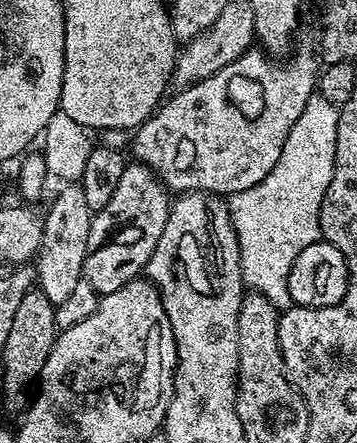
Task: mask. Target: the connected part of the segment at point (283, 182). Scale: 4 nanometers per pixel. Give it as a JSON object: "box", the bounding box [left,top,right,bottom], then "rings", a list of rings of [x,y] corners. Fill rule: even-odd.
{"box":[227,93,340,309],"rings":[[[313,93],[302,117],[282,145],[278,165],[250,189],[227,196],[230,221],[238,237],[244,282],[253,292],[264,295],[278,309],[293,306],[288,288],[290,265],[294,257],[321,238],[320,206],[334,173],[336,126],[340,116],[337,105],[322,94]]]}

